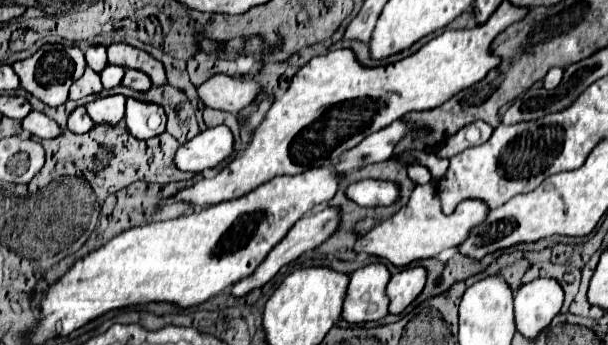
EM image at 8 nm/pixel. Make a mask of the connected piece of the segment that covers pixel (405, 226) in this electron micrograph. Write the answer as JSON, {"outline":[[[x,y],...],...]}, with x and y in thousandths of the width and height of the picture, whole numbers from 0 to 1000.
{"outline":[[[706,530],[686,536],[669,594],[663,594],[646,629],[623,646],[613,670],[590,687],[581,710],[581,728],[637,751],[650,774],[669,774],[676,757],[715,745],[719,733],[762,704],[762,693],[768,687],[768,670],[781,658],[781,646],[791,646],[801,612],[804,606],[794,600],[794,588],[788,588],[785,577],[768,577],[755,588],[755,600],[742,623],[729,623],[715,542],[709,542]]]}

